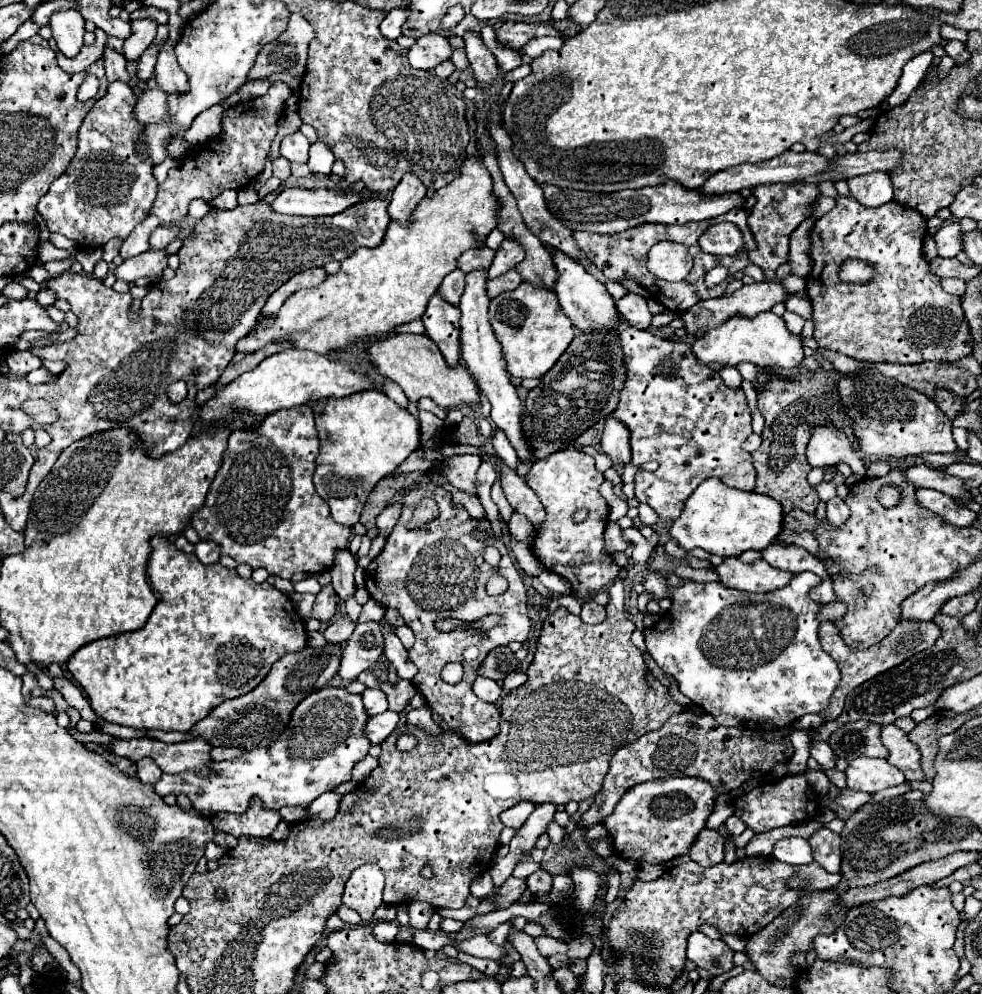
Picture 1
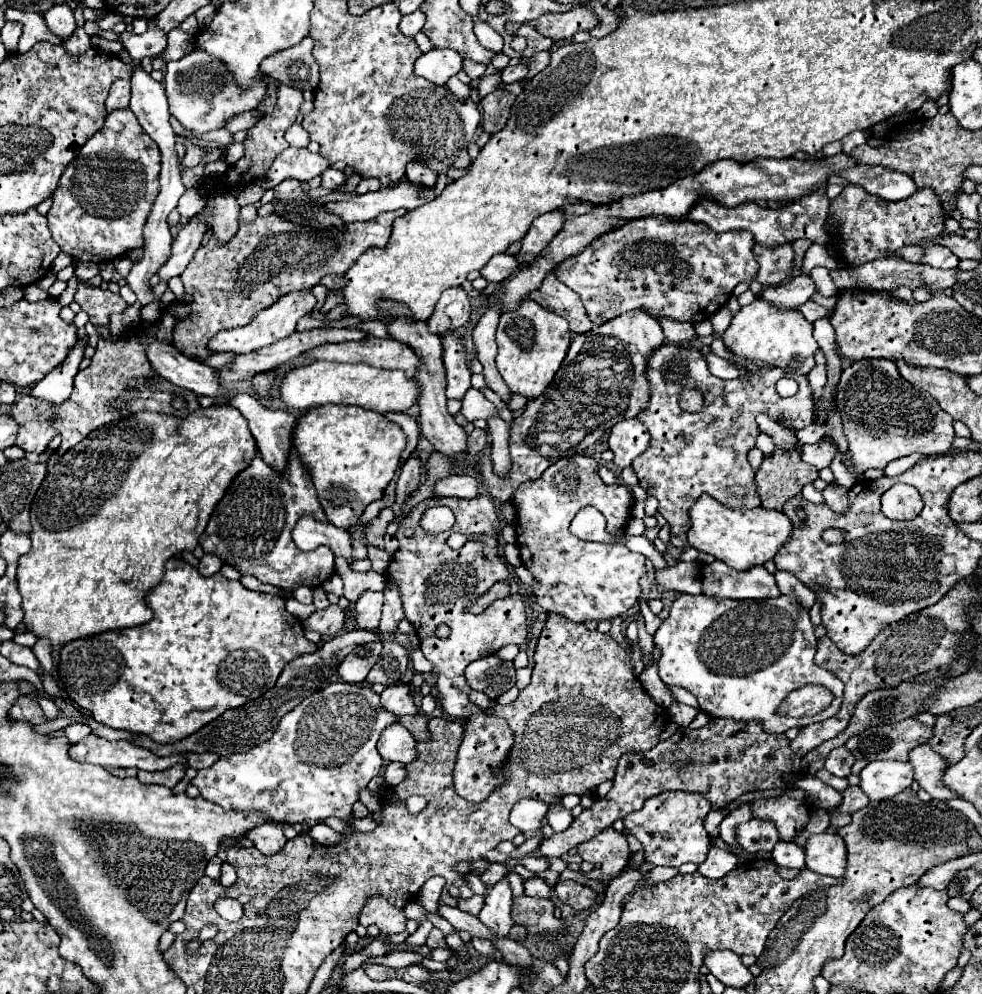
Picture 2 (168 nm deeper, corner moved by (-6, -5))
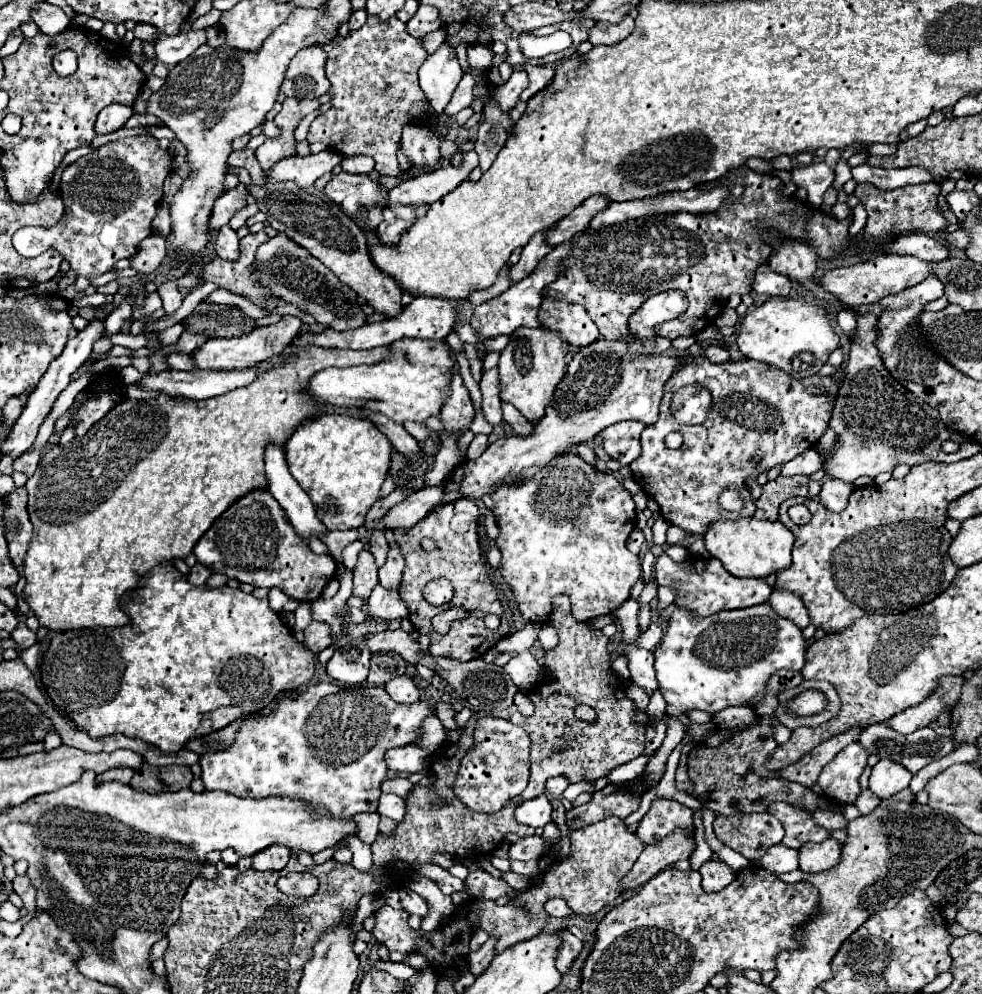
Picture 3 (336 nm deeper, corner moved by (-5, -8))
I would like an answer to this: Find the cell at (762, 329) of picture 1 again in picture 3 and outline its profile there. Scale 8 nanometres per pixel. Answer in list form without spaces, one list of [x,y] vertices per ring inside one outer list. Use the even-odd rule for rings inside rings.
[[[768,298],[762,306],[752,308],[744,316],[736,338],[744,358],[778,366],[794,378],[818,374],[828,356],[840,346],[840,336],[834,332],[826,308],[818,302],[808,298]]]

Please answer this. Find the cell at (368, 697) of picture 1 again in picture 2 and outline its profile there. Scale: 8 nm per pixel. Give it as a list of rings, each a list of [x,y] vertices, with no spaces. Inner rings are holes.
[[[387,687],[381,693],[381,707],[385,711],[391,711],[393,715],[413,715],[415,713],[415,701],[411,697],[409,687]]]

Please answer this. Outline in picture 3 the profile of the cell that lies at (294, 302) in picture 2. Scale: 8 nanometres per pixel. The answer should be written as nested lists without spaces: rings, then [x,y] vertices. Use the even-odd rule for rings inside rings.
[[[284,316],[282,322],[278,322],[274,326],[256,328],[250,334],[244,334],[240,338],[216,338],[216,340],[208,340],[208,342],[204,342],[200,348],[196,348],[192,352],[192,360],[194,360],[196,368],[200,368],[200,370],[220,370],[220,372],[246,370],[246,368],[256,366],[256,364],[264,362],[266,358],[282,352],[282,348],[288,346],[292,342],[292,338],[298,336],[300,326],[302,326],[300,318],[296,318],[296,316]]]

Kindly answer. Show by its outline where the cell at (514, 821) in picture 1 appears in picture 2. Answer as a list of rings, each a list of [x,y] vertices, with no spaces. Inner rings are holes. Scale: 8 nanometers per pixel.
[[[521,799],[511,809],[511,825],[515,825],[519,831],[537,831],[541,825],[543,815],[547,813],[547,803],[537,799]]]

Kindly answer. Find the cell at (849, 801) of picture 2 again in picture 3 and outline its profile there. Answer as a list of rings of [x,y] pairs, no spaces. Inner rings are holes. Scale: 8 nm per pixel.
[[[862,790],[862,794],[860,794],[858,800],[856,800],[856,808],[858,808],[862,814],[872,812],[878,804],[880,804],[880,798],[874,796],[874,792],[870,792],[870,790]]]

